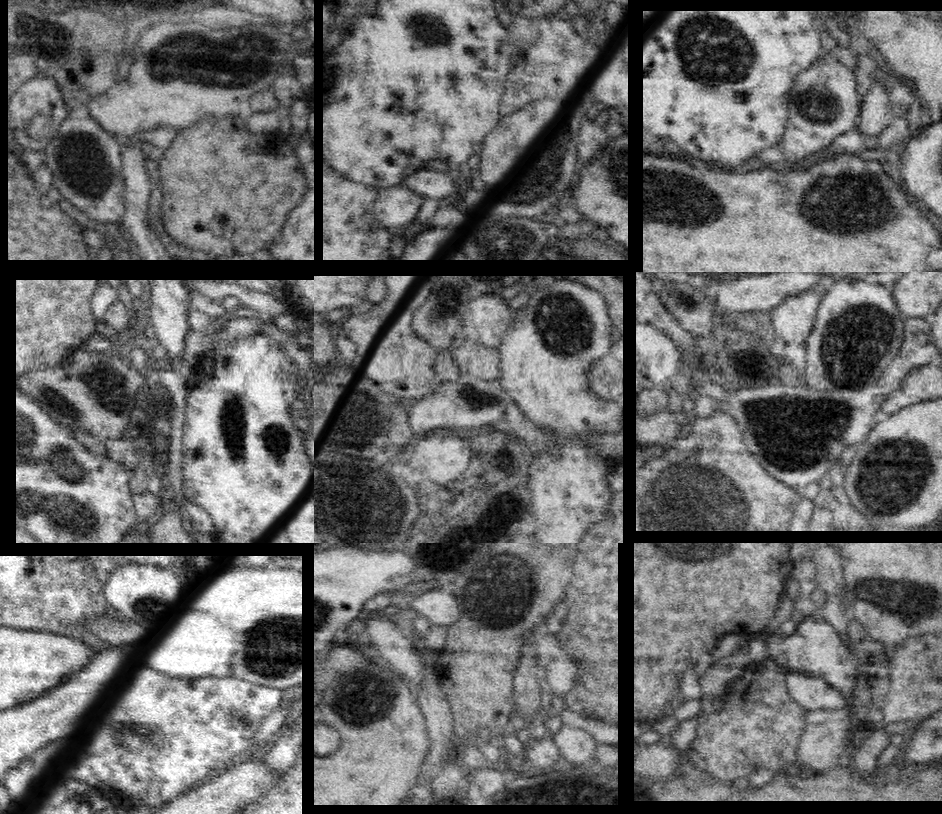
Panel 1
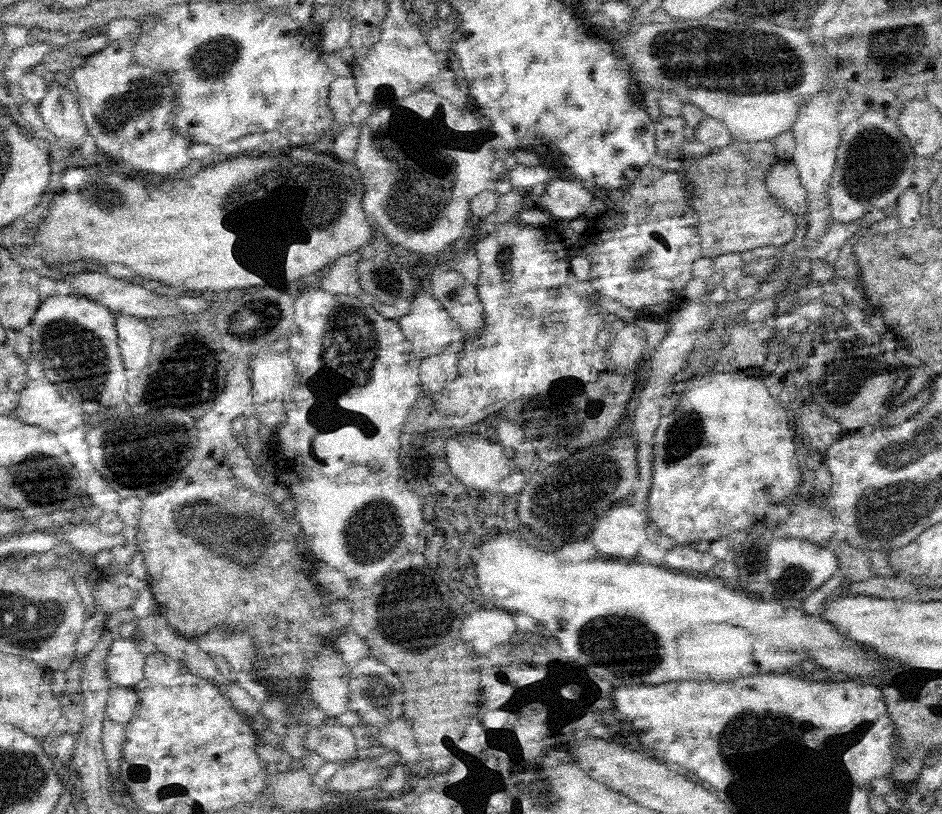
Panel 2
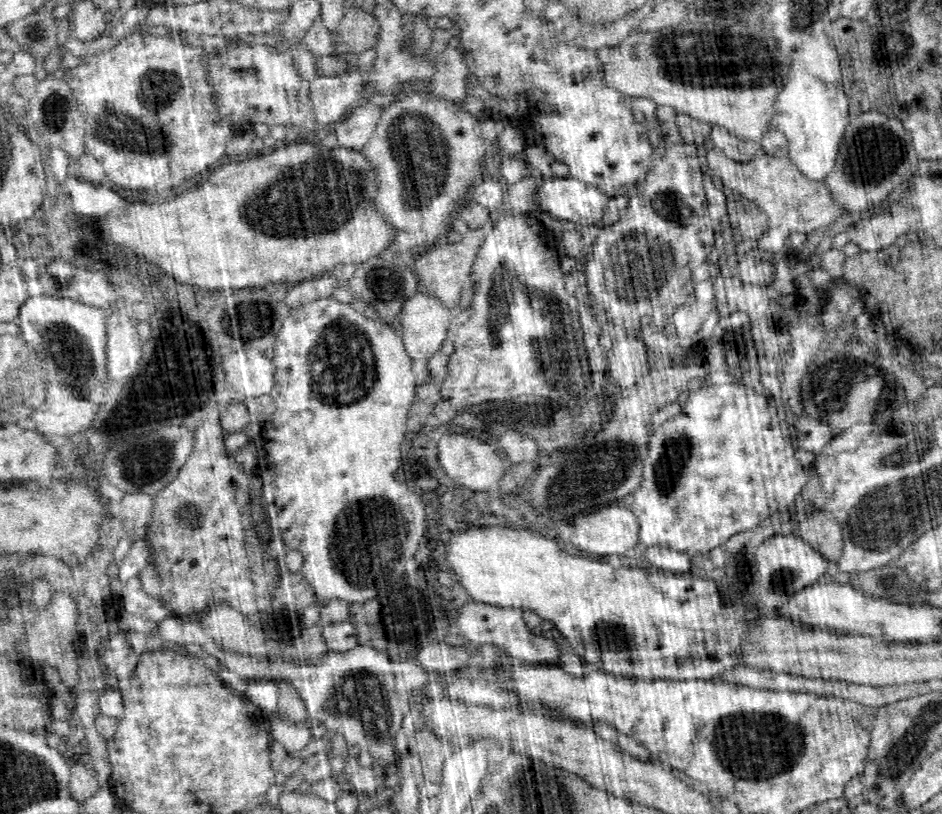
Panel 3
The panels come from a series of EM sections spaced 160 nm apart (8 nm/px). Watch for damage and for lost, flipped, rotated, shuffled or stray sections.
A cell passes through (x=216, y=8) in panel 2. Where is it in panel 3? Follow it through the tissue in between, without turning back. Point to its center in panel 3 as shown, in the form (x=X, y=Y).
(x=256, y=85)

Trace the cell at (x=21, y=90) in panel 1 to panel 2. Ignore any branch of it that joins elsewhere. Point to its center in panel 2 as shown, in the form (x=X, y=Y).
(x=925, y=131)

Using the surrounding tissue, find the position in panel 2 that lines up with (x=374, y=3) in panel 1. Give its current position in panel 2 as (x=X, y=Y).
(x=591, y=3)

